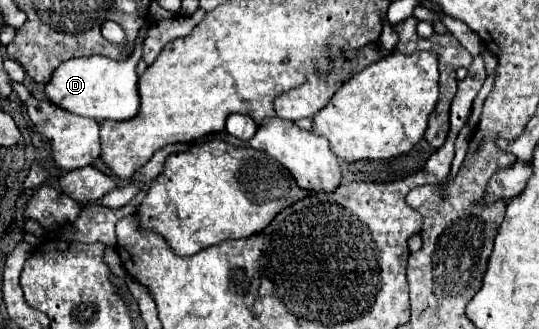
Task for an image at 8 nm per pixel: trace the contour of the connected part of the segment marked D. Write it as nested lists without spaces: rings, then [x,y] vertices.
[[[144,38],[138,40],[136,49],[124,62],[116,62],[102,56],[86,56],[86,58],[70,58],[68,62],[60,64],[44,88],[48,100],[56,104],[58,108],[64,108],[78,116],[94,118],[98,122],[134,118],[140,108],[136,62],[140,60],[140,54],[142,54],[142,42]]]

